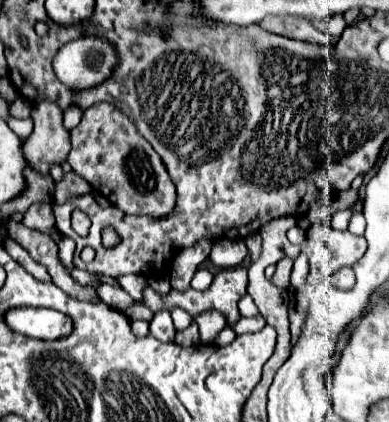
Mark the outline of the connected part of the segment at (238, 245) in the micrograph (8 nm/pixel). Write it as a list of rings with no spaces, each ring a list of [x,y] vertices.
[[[219,239],[213,243],[209,259],[219,267],[235,267],[247,257],[249,249],[243,239]]]

